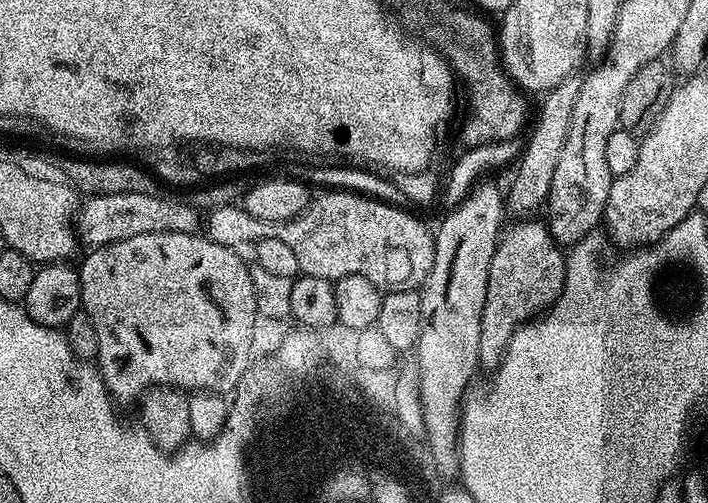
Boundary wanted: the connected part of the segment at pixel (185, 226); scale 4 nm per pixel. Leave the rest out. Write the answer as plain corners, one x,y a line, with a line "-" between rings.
159,193
106,194
87,197
79,205
74,218
77,237
93,248
113,244
125,238
134,238
139,234
196,232
199,229
199,211
195,205
180,200

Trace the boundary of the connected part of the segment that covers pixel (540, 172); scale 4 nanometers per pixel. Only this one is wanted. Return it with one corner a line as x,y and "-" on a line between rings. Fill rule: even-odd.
573,74
558,86
543,93
540,113
535,113
534,123
526,136
523,152
515,165
516,173
512,176
508,188
506,184
506,208
513,217
528,218
545,207
548,203
550,186
554,182
554,169
558,166
558,158
562,155
562,146
566,146
566,134
570,130
570,118
574,114
574,102
578,102
581,77
-
536,120
536,125
535,124
-
520,164
520,165
519,165

